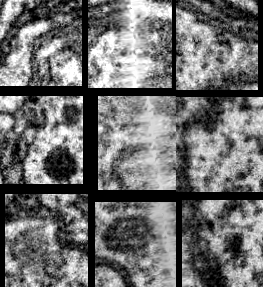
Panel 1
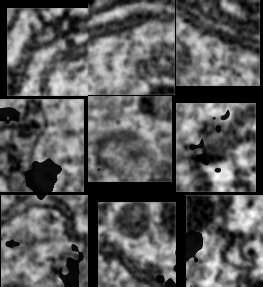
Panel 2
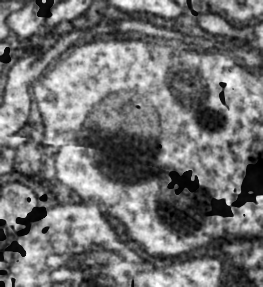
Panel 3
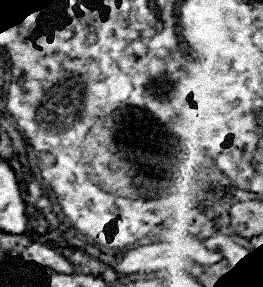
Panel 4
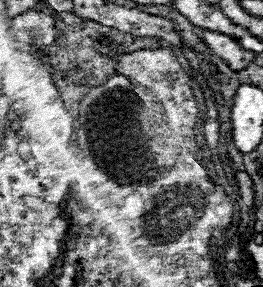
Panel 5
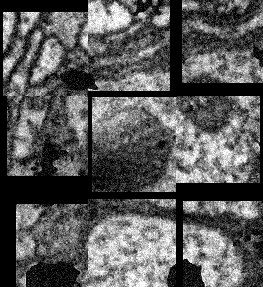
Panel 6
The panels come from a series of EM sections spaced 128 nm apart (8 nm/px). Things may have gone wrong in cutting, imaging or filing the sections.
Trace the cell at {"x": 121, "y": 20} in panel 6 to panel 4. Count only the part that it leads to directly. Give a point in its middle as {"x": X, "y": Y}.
{"x": 5, "y": 207}

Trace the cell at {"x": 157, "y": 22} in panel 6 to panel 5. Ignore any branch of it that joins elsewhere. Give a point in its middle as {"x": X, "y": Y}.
{"x": 245, "y": 184}

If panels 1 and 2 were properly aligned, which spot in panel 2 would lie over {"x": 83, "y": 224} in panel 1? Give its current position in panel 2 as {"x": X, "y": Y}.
{"x": 78, "y": 218}

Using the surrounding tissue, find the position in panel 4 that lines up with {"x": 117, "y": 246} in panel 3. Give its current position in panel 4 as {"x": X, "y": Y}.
{"x": 231, "y": 110}

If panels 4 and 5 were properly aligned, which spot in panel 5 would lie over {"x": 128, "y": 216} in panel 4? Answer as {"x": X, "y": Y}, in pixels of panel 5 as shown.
{"x": 145, "y": 67}

